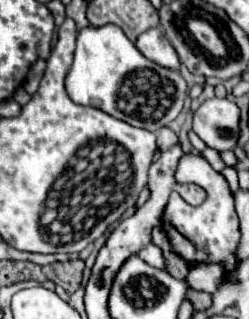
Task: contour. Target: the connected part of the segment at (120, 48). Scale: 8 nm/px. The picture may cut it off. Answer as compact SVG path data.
M108 23L102 27L88 25L88 27L78 31L76 49L74 49L74 63L66 75L66 91L74 103L102 109L104 113L108 113L108 115L112 115L128 125L142 127L146 131L156 133L160 127L166 127L170 121L174 121L178 117L178 113L184 107L186 89L188 89L186 81L178 71L160 67L158 63L146 59L134 47L134 43L124 35L124 31L120 27Z

